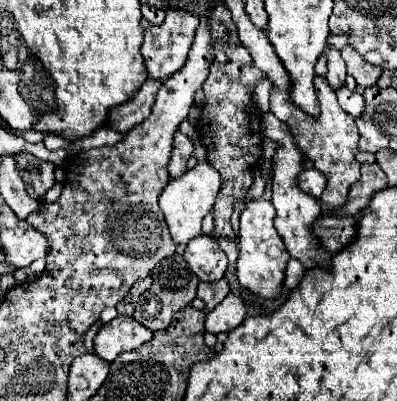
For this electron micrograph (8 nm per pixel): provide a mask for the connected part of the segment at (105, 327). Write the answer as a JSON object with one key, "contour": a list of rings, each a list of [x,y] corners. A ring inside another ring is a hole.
{"contour":[[[118,316],[112,322],[102,324],[94,338],[94,350],[100,358],[112,362],[118,354],[136,350],[150,340],[152,332],[144,324],[138,324],[132,316]]]}

